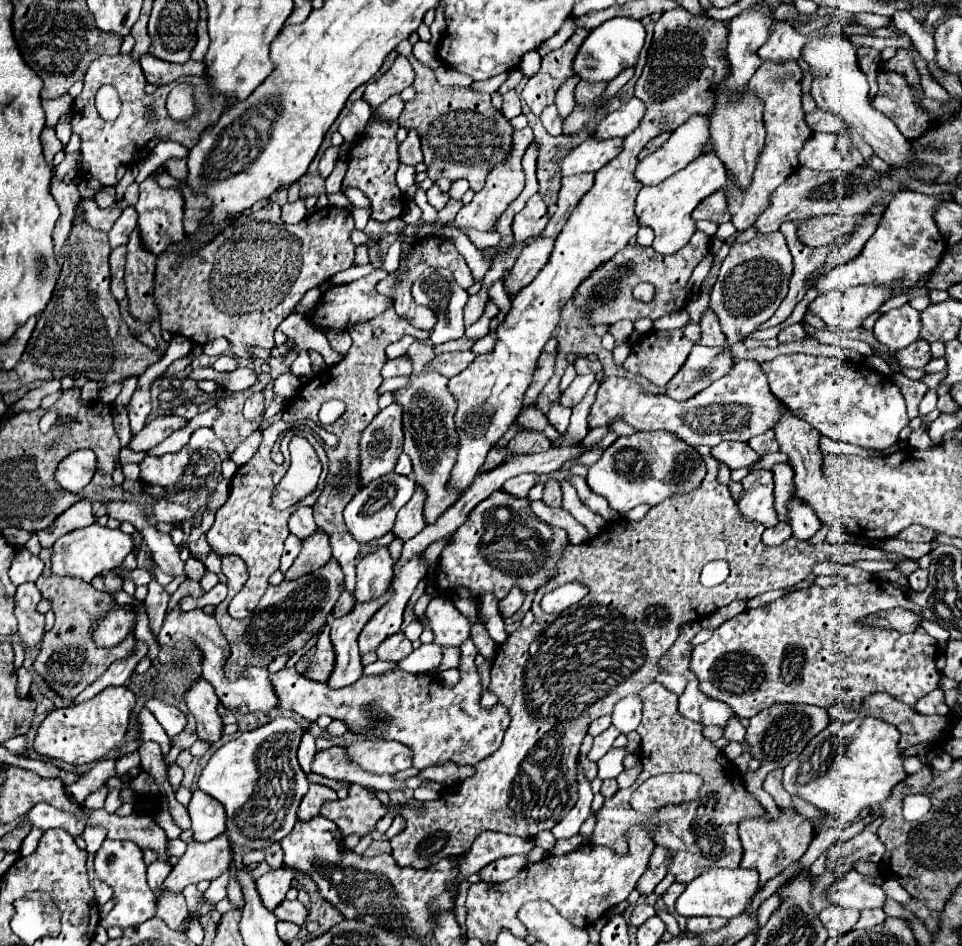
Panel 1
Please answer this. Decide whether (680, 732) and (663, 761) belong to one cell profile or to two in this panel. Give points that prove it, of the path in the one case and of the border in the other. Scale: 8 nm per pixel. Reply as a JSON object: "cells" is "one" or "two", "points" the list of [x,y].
{"cells":"one","points":[[674,747]]}

